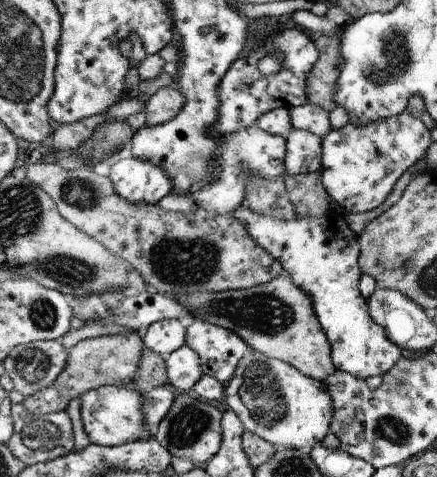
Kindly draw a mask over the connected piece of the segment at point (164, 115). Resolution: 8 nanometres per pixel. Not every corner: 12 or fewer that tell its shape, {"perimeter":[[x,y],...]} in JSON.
{"perimeter":[[175,85],[145,104],[145,126],[158,127],[181,113],[185,98]]}

